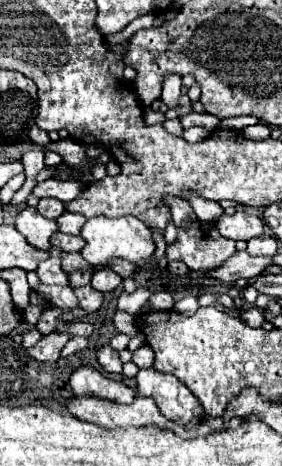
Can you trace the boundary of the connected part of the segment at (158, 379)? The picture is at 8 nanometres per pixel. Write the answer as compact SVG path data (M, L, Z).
M150 367L150 369L140 369L136 381L138 381L138 391L146 397L152 397L158 409L166 415L166 419L176 421L180 425L188 425L192 421L194 409L200 403L192 395L192 391L184 383L180 383L180 379Z

